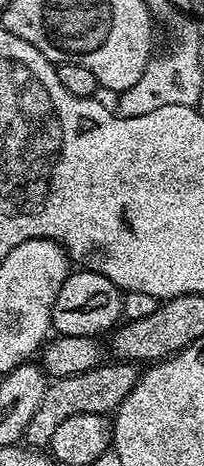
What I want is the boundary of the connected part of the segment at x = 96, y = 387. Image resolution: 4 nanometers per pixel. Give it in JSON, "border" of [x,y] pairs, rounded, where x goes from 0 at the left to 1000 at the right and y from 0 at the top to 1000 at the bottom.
{"border":[[[554,773],[539,785],[500,781],[387,807],[255,813],[211,850],[211,867],[191,867],[152,910],[132,910],[132,927],[113,942],[118,955],[167,961],[235,959],[270,918],[289,918],[309,901],[333,901],[348,893],[387,893],[387,884],[549,891],[593,873],[603,858],[623,858],[642,833],[662,833],[676,809],[681,794],[657,779]]]}

